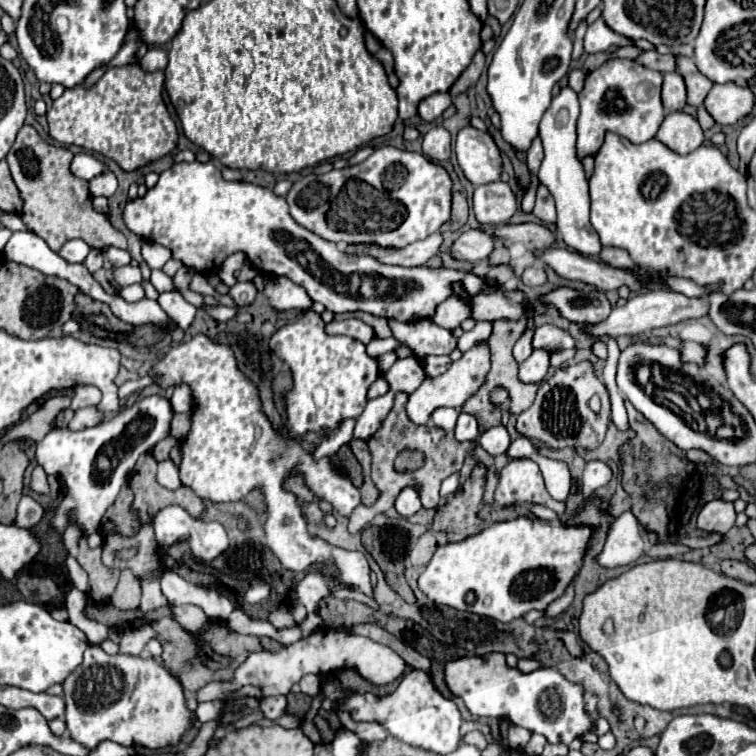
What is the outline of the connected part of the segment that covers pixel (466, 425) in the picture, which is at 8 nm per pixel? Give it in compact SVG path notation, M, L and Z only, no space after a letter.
M459 413L459 419L457 419L457 427L455 427L455 437L459 441L473 441L477 439L479 431L477 431L477 419L469 413Z

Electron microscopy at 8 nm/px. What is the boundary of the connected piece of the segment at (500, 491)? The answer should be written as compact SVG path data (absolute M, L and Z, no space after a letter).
M515 459L501 469L499 485L495 491L495 503L499 507L505 507L515 501L541 503L551 507L557 515L565 511L565 505L555 501L545 489L541 469L533 459Z

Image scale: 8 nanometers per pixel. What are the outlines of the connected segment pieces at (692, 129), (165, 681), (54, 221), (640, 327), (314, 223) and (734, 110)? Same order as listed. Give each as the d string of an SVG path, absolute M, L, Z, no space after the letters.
M685 111L669 113L655 137L679 155L687 155L705 143L705 135L699 127L699 121Z
M89 645L83 657L83 665L79 665L65 681L63 681L63 697L65 697L65 723L71 739L77 743L95 749L101 741L115 741L125 747L141 745L147 749L161 749L167 745L177 745L181 735L193 727L195 713L191 713L185 705L183 687L177 677L173 677L165 665L157 659L141 659L131 655L107 655L97 645Z
M23 125L17 141L7 155L7 163L13 175L13 181L25 203L23 223L29 231L37 233L53 251L59 251L71 239L83 239L95 249L119 247L127 249L127 239L119 233L95 207L93 195L89 191L89 181L79 179L71 173L73 153L67 147L57 147L47 143L35 127Z
M657 289L657 291L645 291L639 293L637 297L629 299L623 307L615 307L613 313L597 323L597 325L589 325L589 331L593 333L593 337L603 337L603 335L613 335L613 337L623 337L623 335L637 335L637 333L649 333L657 327L669 327L669 325L677 325L685 319L697 319L697 317L705 317L709 313L709 303L705 303L705 299L697 297L697 299L689 299L677 291L667 291L667 289Z
M379 147L363 163L333 169L329 173L309 173L293 183L287 193L287 205L291 217L305 229L321 235L333 243L369 243L379 247L401 249L409 243L425 239L439 231L443 223L451 219L451 195L453 181L441 163L433 163L423 153L413 153L397 147Z
M715 83L705 99L705 109L719 125L735 125L743 117L751 115L753 107L753 91L749 87L739 87L735 83Z

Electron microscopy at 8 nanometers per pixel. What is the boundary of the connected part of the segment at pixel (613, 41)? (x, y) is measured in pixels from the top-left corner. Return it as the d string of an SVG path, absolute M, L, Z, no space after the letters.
M597 19L593 25L587 27L587 33L585 33L585 51L587 53L607 51L611 45L625 47L625 45L631 45L631 39L611 31L603 19Z

